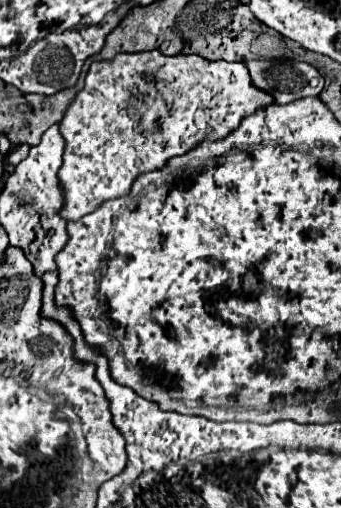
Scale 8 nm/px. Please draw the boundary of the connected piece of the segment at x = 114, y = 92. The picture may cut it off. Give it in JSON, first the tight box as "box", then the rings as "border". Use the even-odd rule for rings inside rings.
{"box":[59,51,273,221],"border":[[[159,51],[135,53],[135,55],[121,53],[113,61],[93,63],[87,73],[83,91],[77,93],[75,101],[63,115],[63,121],[59,123],[61,133],[67,141],[63,165],[59,169],[59,181],[65,189],[65,205],[61,215],[67,221],[79,221],[83,215],[95,211],[103,201],[125,195],[139,173],[161,169],[171,157],[187,153],[203,139],[209,139],[209,141],[223,139],[227,133],[239,127],[245,115],[269,103],[273,103],[273,99],[267,93],[259,91],[257,87],[251,87],[251,77],[247,75],[247,69],[243,67],[243,63],[207,61],[199,55],[165,57]],[[145,95],[153,99],[155,95],[161,95],[169,109],[169,117],[157,119],[155,131],[145,131],[145,127],[141,125],[143,119],[139,109],[143,107]]]}

